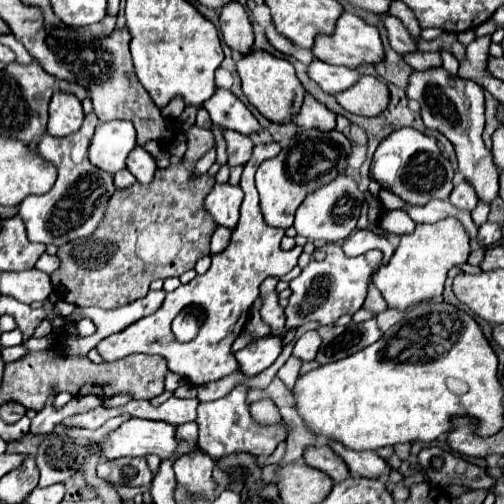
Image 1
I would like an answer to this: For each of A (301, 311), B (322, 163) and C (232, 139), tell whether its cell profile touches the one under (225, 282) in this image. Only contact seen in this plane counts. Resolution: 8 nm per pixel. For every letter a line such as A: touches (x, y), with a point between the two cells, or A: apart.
A: touches (246, 317)
B: touches (258, 195)
C: touches (251, 156)

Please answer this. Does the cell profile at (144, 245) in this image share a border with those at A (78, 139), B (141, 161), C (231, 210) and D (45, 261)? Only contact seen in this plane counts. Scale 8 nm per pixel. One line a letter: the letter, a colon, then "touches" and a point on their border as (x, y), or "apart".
A: touches (97, 226)
B: touches (150, 181)
C: touches (206, 209)
D: touches (59, 264)

